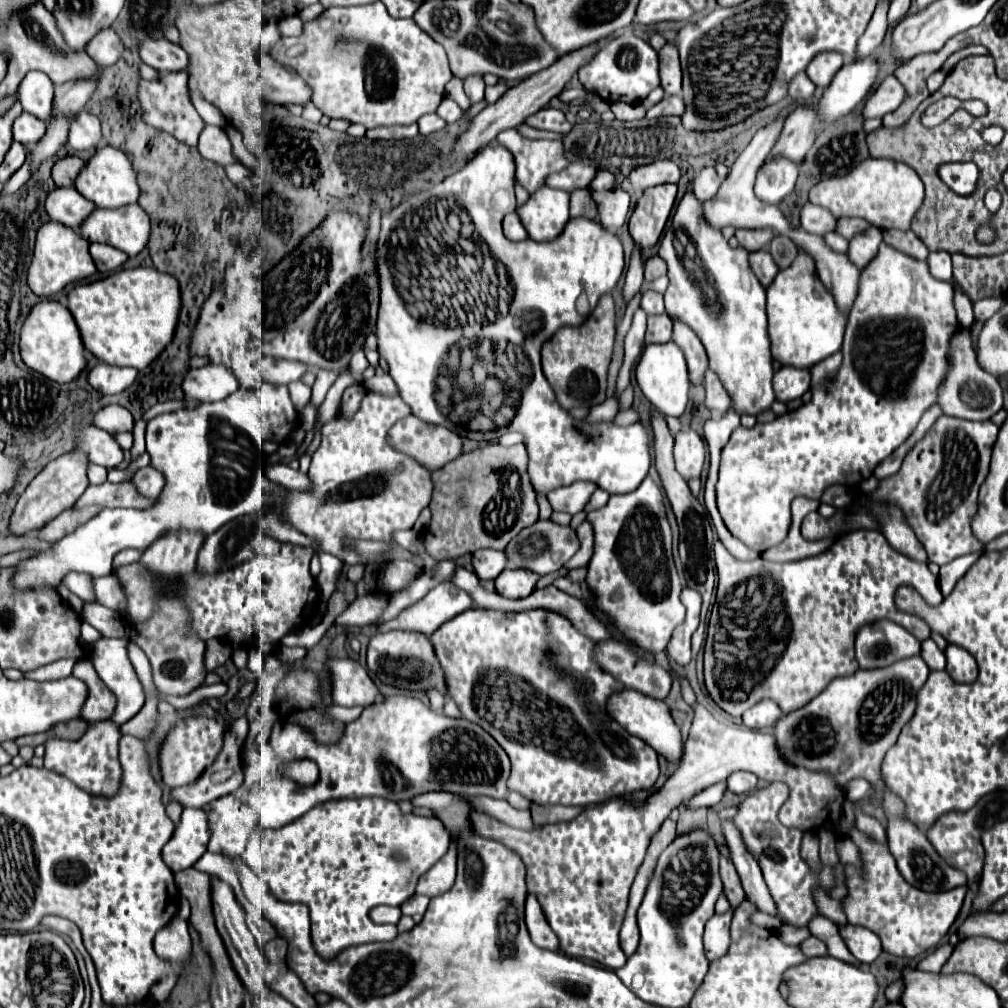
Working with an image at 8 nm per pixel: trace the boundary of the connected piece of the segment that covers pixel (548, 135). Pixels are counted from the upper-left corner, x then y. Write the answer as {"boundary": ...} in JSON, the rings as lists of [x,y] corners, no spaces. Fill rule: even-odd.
{"boundary":[[[526,124],[519,125],[516,129],[518,129],[524,137],[528,137],[529,139],[560,140],[563,138],[562,134],[535,129]]]}

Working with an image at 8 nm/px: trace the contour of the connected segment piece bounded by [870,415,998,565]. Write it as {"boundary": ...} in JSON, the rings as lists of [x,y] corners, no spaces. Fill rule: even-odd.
{"boundary":[[[944,415],[944,419],[928,431],[928,437],[908,453],[904,467],[892,475],[892,479],[882,479],[880,487],[870,493],[876,501],[900,505],[908,525],[924,545],[928,561],[946,565],[956,557],[984,549],[980,541],[974,539],[970,521],[978,509],[978,489],[988,475],[996,437],[998,427],[992,421],[964,421]]]}

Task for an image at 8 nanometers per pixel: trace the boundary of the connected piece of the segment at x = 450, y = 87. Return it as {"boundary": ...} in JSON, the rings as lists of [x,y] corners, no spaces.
{"boundary":[[[453,77],[445,87],[445,93],[447,97],[454,99],[456,103],[461,107],[463,113],[466,113],[469,108],[471,107],[470,100],[468,99],[467,95],[465,94],[463,88],[463,80]]]}

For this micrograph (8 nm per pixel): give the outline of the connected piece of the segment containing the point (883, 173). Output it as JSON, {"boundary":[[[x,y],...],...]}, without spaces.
{"boundary":[[[868,157],[860,167],[854,167],[844,177],[832,177],[820,181],[810,191],[810,203],[826,207],[836,219],[862,217],[880,229],[908,231],[924,201],[924,185],[918,173],[898,161]]]}

